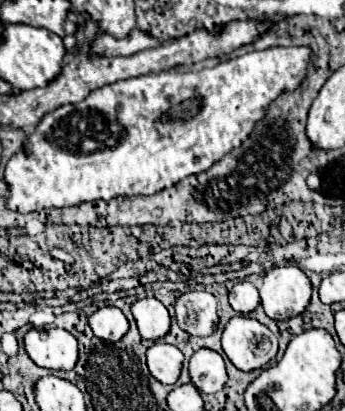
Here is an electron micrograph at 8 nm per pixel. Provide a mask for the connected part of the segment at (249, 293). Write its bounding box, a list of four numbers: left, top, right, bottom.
[230,281,260,315]

